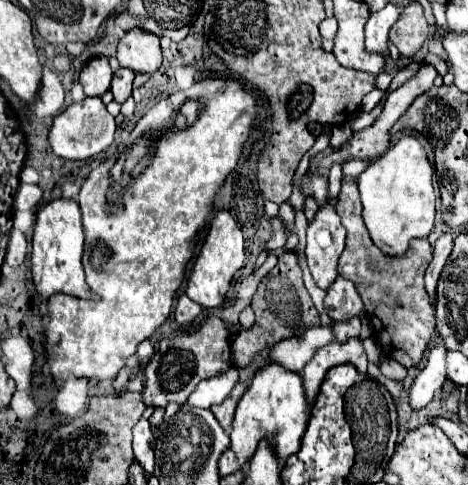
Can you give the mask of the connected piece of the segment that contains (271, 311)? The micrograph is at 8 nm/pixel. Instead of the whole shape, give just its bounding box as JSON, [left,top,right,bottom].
[231,249,319,367]

